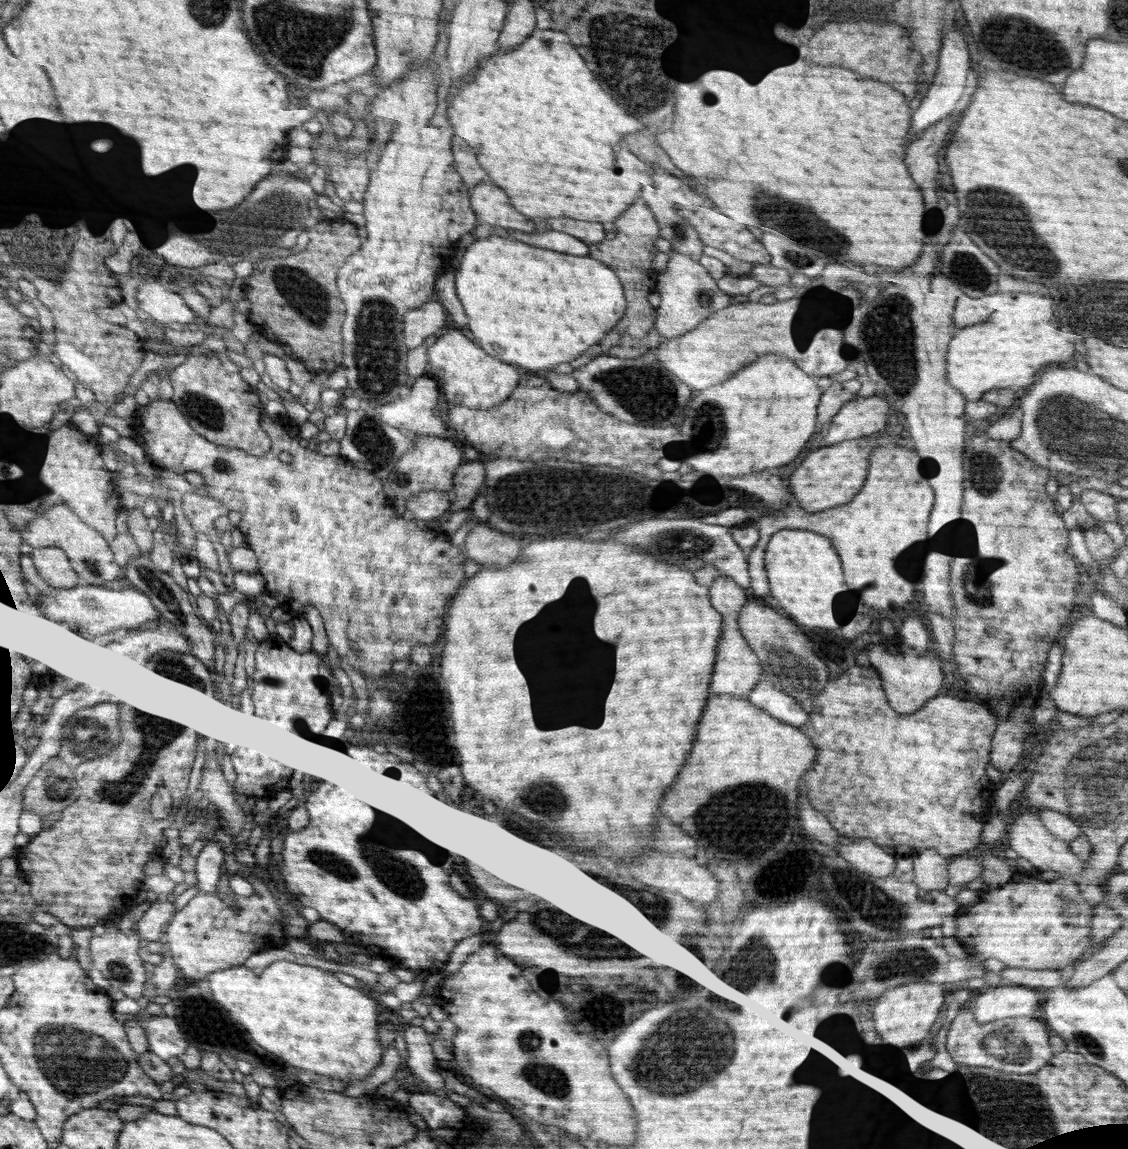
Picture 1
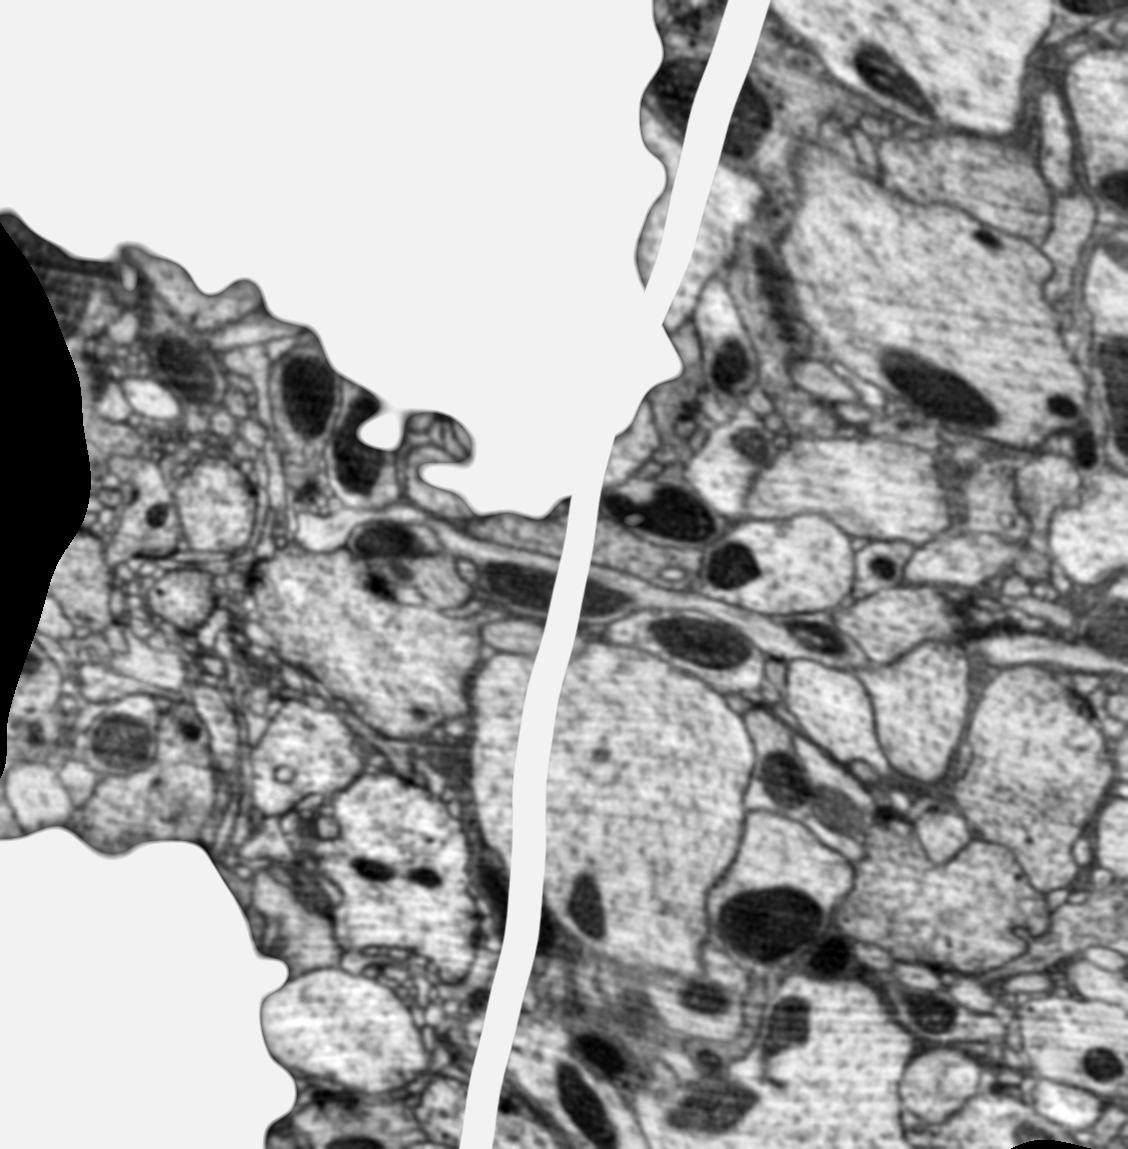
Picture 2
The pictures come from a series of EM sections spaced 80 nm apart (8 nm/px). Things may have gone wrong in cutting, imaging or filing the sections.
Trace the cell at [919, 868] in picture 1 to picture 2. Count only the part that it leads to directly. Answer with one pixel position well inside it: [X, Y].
[967, 992]

